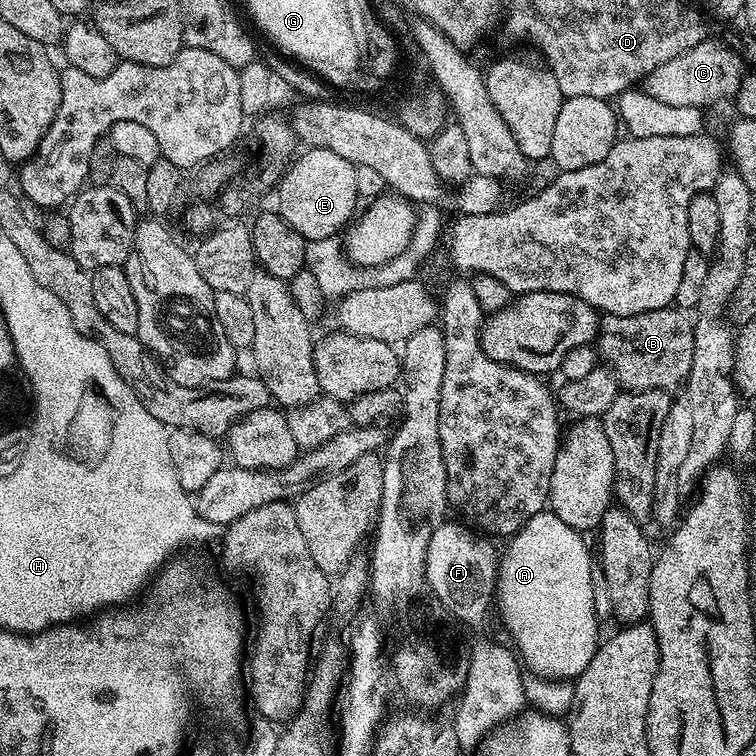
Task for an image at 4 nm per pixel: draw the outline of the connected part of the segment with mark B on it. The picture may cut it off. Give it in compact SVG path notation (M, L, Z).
M675 306L662 310L650 310L646 314L633 316L605 315L598 333L598 352L603 363L616 374L617 380L627 391L645 392L646 390L662 390L669 394L685 383L690 374L690 362L694 354L693 321L687 320L685 313Z

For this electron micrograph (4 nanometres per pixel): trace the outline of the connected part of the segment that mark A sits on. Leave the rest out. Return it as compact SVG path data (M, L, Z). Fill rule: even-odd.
M543 510L521 525L516 534L507 541L508 549L499 557L496 572L494 608L500 611L500 620L508 631L507 639L518 653L525 669L547 680L575 681L590 666L598 647L596 640L596 617L594 593L591 585L591 566L594 556L584 545L585 538L555 516L551 510Z

